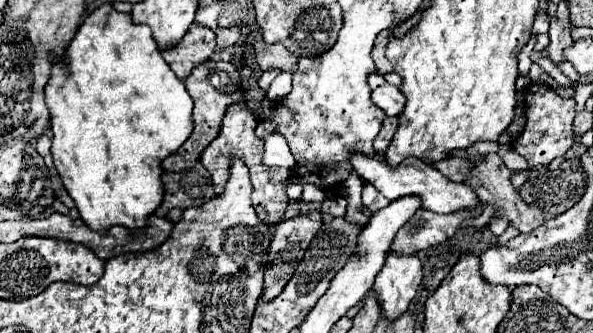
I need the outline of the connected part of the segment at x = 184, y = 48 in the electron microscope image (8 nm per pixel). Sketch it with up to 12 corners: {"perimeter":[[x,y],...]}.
{"perimeter":[[193,23],[161,55],[179,79],[211,57],[215,33]]}

